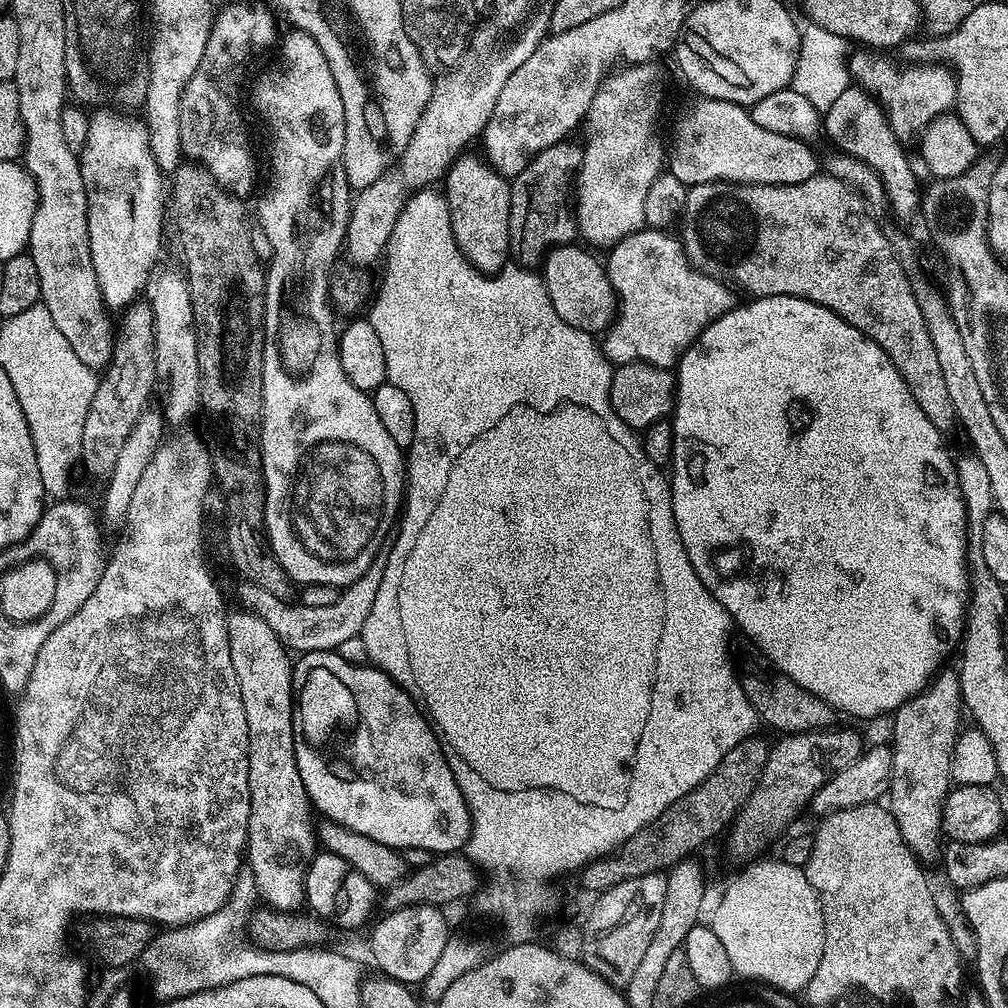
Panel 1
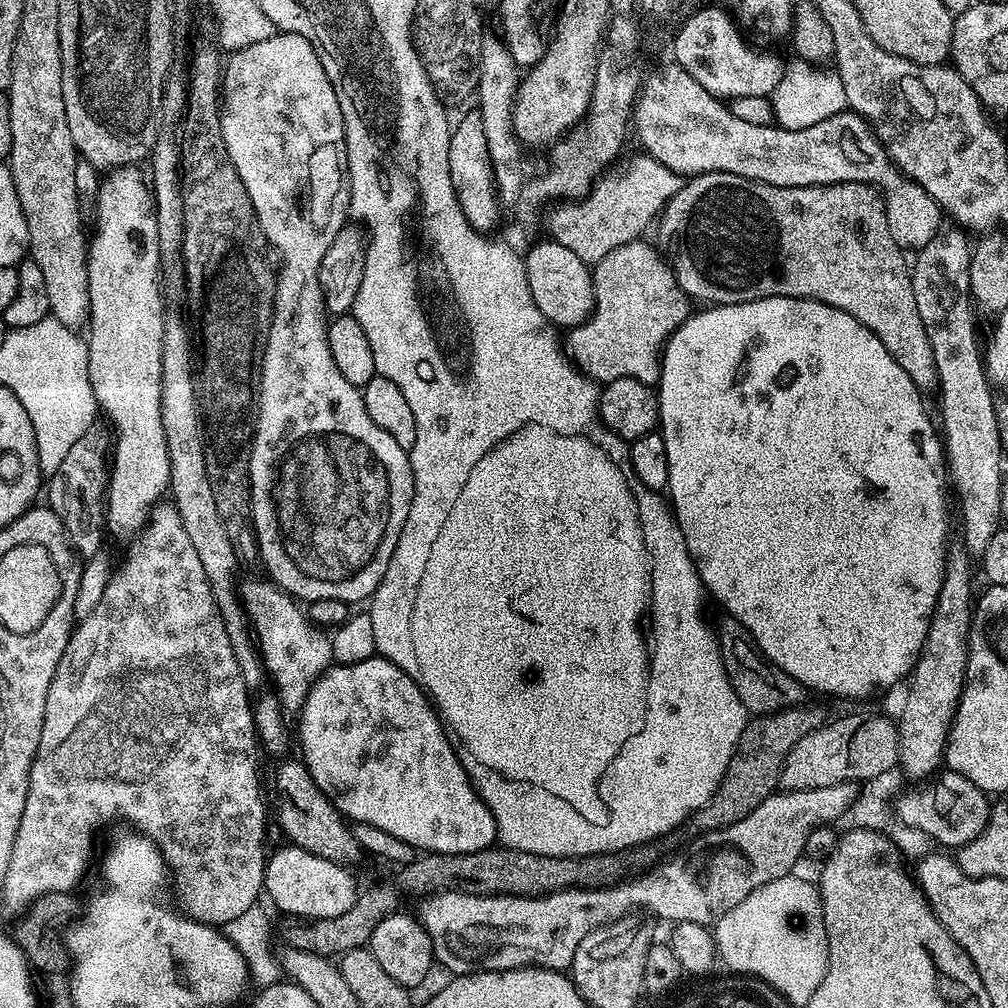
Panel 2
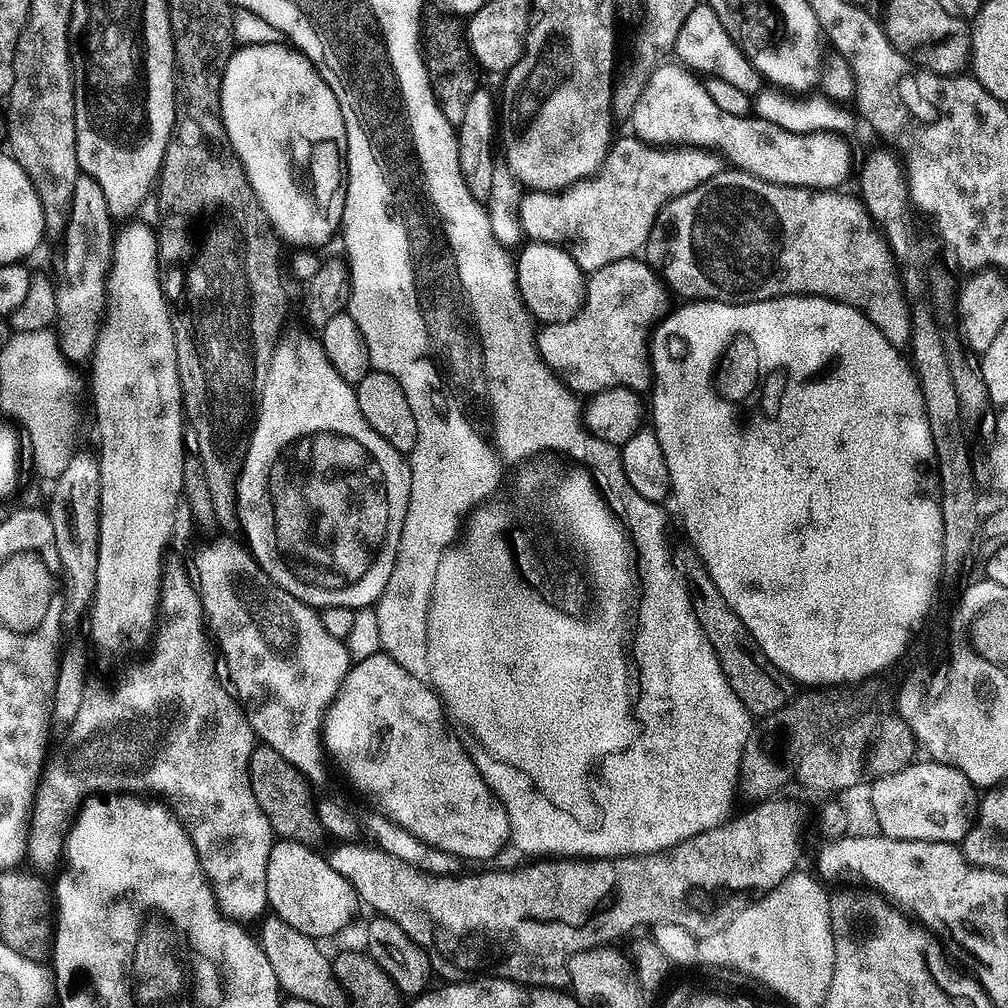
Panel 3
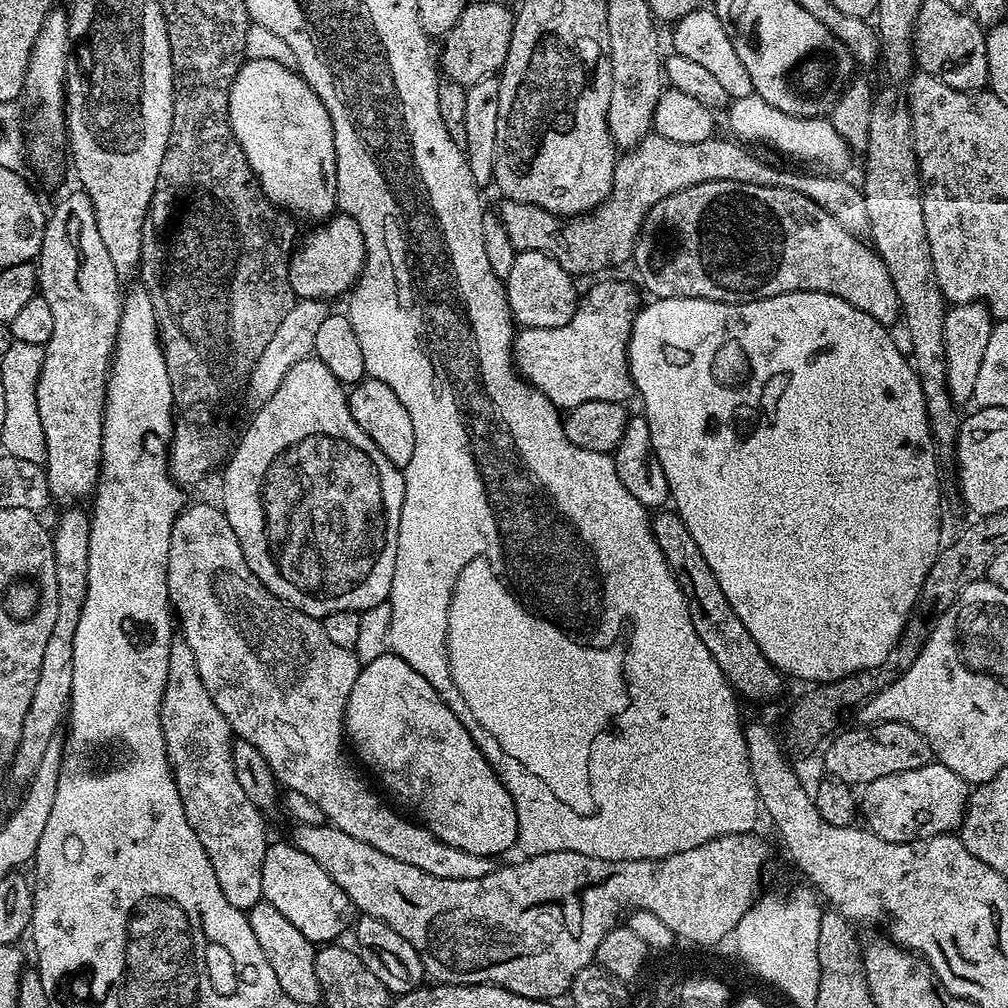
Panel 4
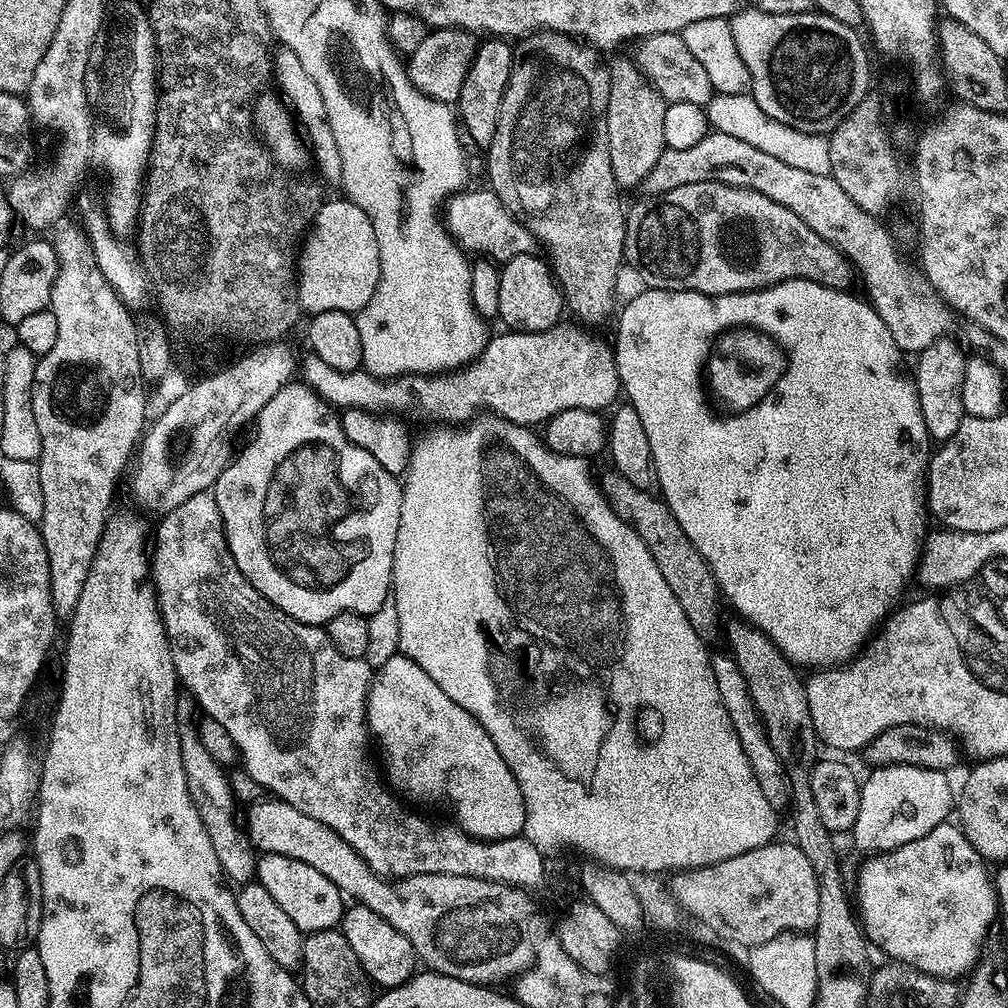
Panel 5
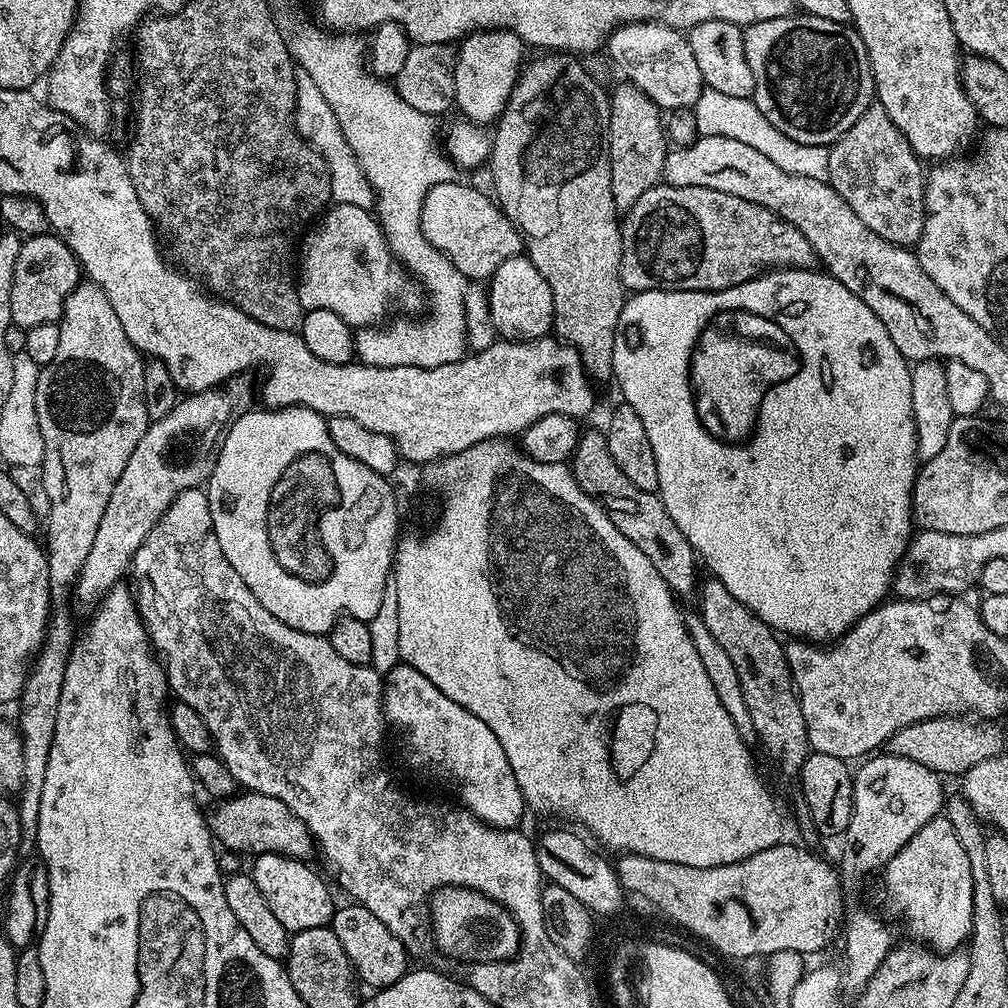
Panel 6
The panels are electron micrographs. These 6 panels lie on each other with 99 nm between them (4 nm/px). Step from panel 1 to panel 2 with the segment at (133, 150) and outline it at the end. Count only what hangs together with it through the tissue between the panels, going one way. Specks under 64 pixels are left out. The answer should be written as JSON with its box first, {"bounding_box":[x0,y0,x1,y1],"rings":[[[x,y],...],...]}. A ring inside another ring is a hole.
{"bounding_box":[86,166,170,533],"rings":[[[123,166],[113,168],[100,181],[100,190],[94,197],[96,203],[96,233],[91,233],[90,245],[88,248],[88,293],[90,294],[90,310],[88,311],[88,322],[86,325],[86,343],[88,345],[88,373],[92,382],[92,389],[96,395],[97,405],[108,412],[116,426],[114,431],[114,455],[110,460],[110,479],[108,481],[106,497],[106,524],[116,532],[137,533],[143,527],[147,514],[157,503],[164,492],[169,491],[170,485],[170,458],[166,450],[166,434],[162,426],[162,338],[164,337],[164,300],[160,297],[160,276],[162,280],[162,269],[160,267],[160,251],[158,250],[158,226],[156,225],[156,208],[152,205],[152,190],[149,181],[140,173],[141,169],[136,166]]]}

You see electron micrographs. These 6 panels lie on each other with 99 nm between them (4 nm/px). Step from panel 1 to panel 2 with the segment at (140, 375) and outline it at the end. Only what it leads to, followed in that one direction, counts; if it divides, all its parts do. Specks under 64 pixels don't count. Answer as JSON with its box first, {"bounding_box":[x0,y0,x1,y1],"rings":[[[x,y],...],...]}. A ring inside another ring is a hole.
{"bounding_box":[46,426,112,558],"rings":[[[98,426],[86,432],[82,437],[78,438],[72,449],[65,455],[65,460],[58,466],[58,470],[54,475],[49,477],[46,492],[48,488],[47,505],[58,514],[63,522],[64,530],[68,535],[69,543],[73,549],[84,558],[90,557],[96,551],[103,547],[102,538],[105,532],[106,524],[106,497],[108,481],[110,479],[110,457],[112,454],[112,438],[99,429]]]}

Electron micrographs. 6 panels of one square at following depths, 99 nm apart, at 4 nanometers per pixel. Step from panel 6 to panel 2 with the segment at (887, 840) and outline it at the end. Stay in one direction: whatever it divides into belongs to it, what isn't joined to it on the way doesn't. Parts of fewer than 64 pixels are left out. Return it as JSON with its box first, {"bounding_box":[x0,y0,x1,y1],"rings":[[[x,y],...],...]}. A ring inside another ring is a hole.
{"bounding_box":[898,770,990,850],"rings":[[[944,770],[931,782],[920,787],[924,786],[917,792],[905,791],[899,797],[898,817],[901,821],[926,831],[937,845],[945,844],[948,850],[961,848],[982,834],[988,821],[990,803],[986,793],[974,786],[974,782],[962,778],[962,774]]]}

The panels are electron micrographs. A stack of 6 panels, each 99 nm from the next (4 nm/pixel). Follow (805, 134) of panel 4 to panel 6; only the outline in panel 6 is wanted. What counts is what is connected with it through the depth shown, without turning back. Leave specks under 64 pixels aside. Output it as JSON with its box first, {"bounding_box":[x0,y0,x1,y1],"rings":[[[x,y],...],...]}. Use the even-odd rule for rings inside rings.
{"bounding_box":[694,87,830,180],"rings":[[[705,87],[698,102],[694,105],[694,115],[696,117],[696,131],[700,136],[734,138],[736,141],[744,143],[745,146],[759,150],[764,157],[770,158],[770,162],[774,162],[774,166],[779,166],[790,174],[802,174],[806,178],[818,178],[819,180],[828,179],[828,167],[830,166],[828,148],[823,144],[803,144],[802,142],[794,142],[794,138],[786,138],[786,134],[782,130],[778,130],[778,126],[774,126],[770,122],[770,118],[766,118],[766,114],[762,114],[762,110],[758,110],[755,99],[730,98],[730,94],[718,94],[718,90]]]}

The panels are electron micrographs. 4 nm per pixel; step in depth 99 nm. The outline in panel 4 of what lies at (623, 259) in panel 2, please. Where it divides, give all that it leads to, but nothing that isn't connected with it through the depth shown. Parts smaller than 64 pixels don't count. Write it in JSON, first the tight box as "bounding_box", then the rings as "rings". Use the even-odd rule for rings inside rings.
{"bounding_box":[512,280,642,410],"rings":[[[604,280],[588,293],[579,297],[576,313],[566,326],[553,328],[520,328],[512,341],[514,367],[533,388],[537,388],[550,402],[561,410],[577,408],[582,402],[602,400],[628,402],[634,396],[632,375],[628,369],[628,343],[632,323],[641,307],[642,300],[636,297],[636,288],[624,280]]]}

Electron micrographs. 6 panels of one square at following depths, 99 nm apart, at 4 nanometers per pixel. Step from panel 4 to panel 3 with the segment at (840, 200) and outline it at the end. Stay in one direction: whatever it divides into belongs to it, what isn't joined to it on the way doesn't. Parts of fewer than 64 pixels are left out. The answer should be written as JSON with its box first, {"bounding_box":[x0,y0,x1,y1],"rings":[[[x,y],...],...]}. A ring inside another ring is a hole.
{"bounding_box":[521,134,722,274],"rings":[[[627,134],[615,141],[609,147],[606,158],[602,162],[602,166],[596,172],[596,175],[589,176],[586,180],[580,180],[577,184],[572,185],[570,188],[565,188],[559,192],[538,192],[535,190],[528,190],[523,193],[521,198],[521,230],[523,235],[529,241],[539,242],[541,244],[553,244],[562,250],[566,250],[566,254],[570,254],[570,258],[574,258],[574,262],[580,267],[581,272],[591,274],[599,270],[602,266],[610,266],[610,262],[618,260],[625,260],[627,256],[636,256],[637,253],[643,249],[645,242],[648,240],[650,230],[656,221],[656,215],[664,209],[664,205],[669,200],[678,198],[682,194],[686,194],[686,190],[694,190],[694,186],[698,186],[702,182],[706,182],[706,178],[714,178],[714,174],[722,171],[722,160],[719,155],[713,152],[703,150],[701,148],[685,148],[683,146],[657,146],[654,144],[647,144],[645,140],[641,140],[635,134]]]}

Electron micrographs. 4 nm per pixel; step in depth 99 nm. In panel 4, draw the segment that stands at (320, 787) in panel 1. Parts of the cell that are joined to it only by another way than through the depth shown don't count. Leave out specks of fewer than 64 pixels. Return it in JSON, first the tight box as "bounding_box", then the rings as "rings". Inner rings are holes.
{"bounding_box":[344,654,518,858],"rings":[[[385,654],[361,667],[358,678],[354,682],[354,690],[350,690],[350,698],[346,702],[344,730],[347,743],[350,745],[351,751],[352,748],[356,751],[357,758],[384,783],[384,788],[390,795],[397,796],[406,807],[412,808],[411,815],[419,823],[427,826],[442,842],[446,842],[466,854],[478,854],[493,858],[499,858],[503,852],[517,847],[518,814],[514,810],[514,802],[510,798],[506,786],[502,786],[499,776],[493,770],[492,763],[482,754],[482,750],[474,742],[474,738],[466,730],[466,726],[462,726],[462,722],[454,714],[454,710],[450,710],[450,706],[441,698],[438,690],[434,690],[434,686],[430,686],[430,682],[426,682],[426,678],[422,674],[418,674],[418,670],[411,668],[400,656]]]}

